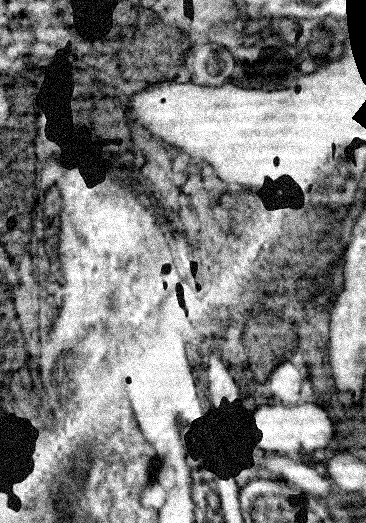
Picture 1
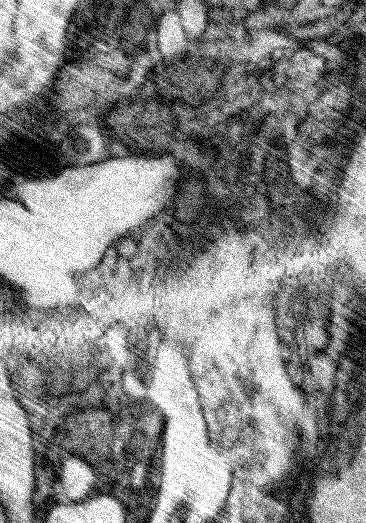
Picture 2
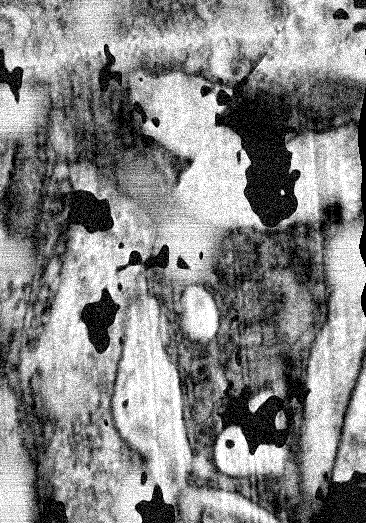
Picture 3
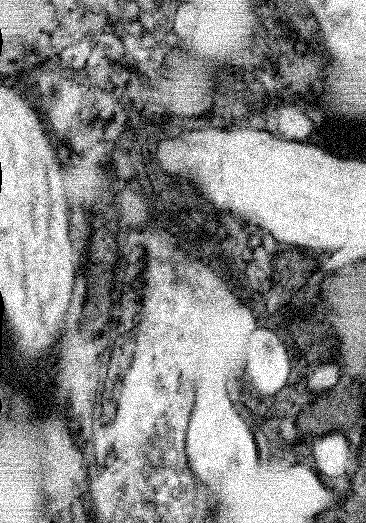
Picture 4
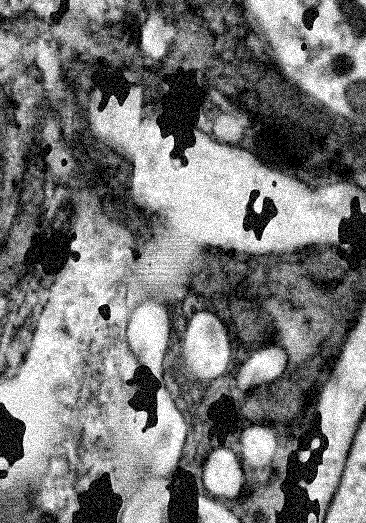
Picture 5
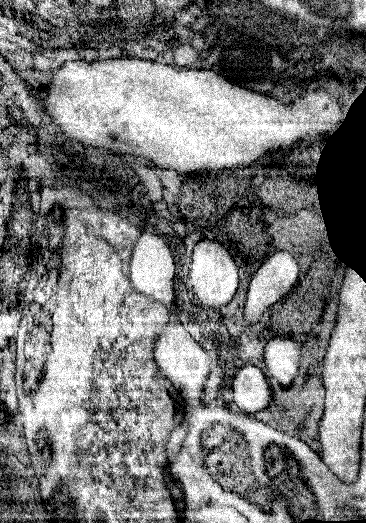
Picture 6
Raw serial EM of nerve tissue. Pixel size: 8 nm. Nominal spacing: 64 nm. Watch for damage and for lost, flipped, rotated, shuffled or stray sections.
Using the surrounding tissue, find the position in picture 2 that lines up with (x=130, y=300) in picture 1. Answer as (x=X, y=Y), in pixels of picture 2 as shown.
(x=214, y=365)

